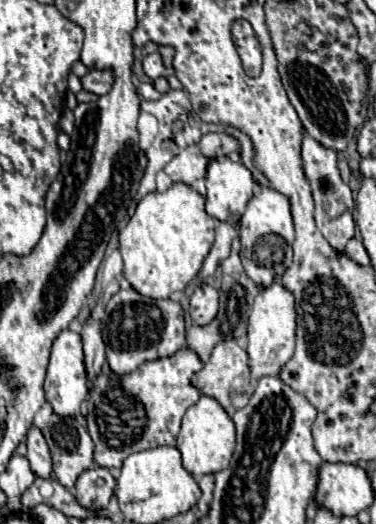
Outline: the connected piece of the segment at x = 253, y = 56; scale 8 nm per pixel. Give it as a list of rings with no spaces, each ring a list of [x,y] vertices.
[[[236,20],[232,26],[232,40],[242,58],[244,70],[248,76],[258,76],[262,72],[262,54],[260,44],[252,32],[252,26],[246,20]]]

